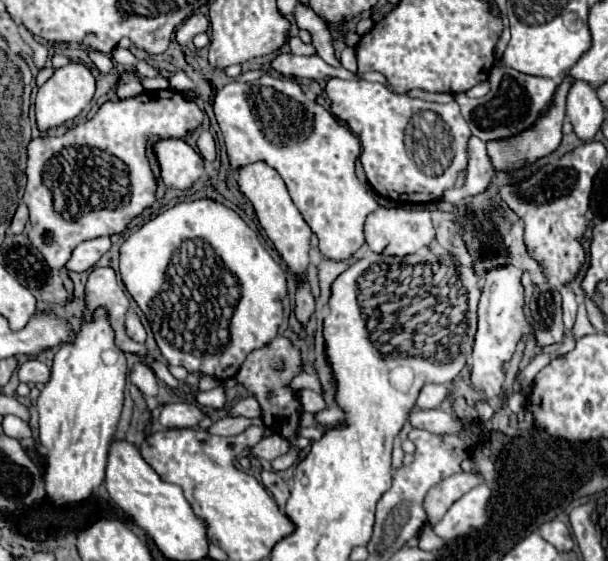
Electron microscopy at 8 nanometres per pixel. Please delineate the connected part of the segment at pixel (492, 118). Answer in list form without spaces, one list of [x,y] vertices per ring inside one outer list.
[[[505,66],[493,68],[489,82],[491,82],[491,90],[483,98],[473,100],[467,98],[465,94],[457,96],[457,104],[471,128],[471,134],[483,142],[511,138],[517,136],[519,132],[525,132],[527,128],[533,128],[535,120],[539,120],[539,116],[547,112],[547,108],[553,104],[553,94],[557,90],[557,82],[551,78],[527,76]]]

